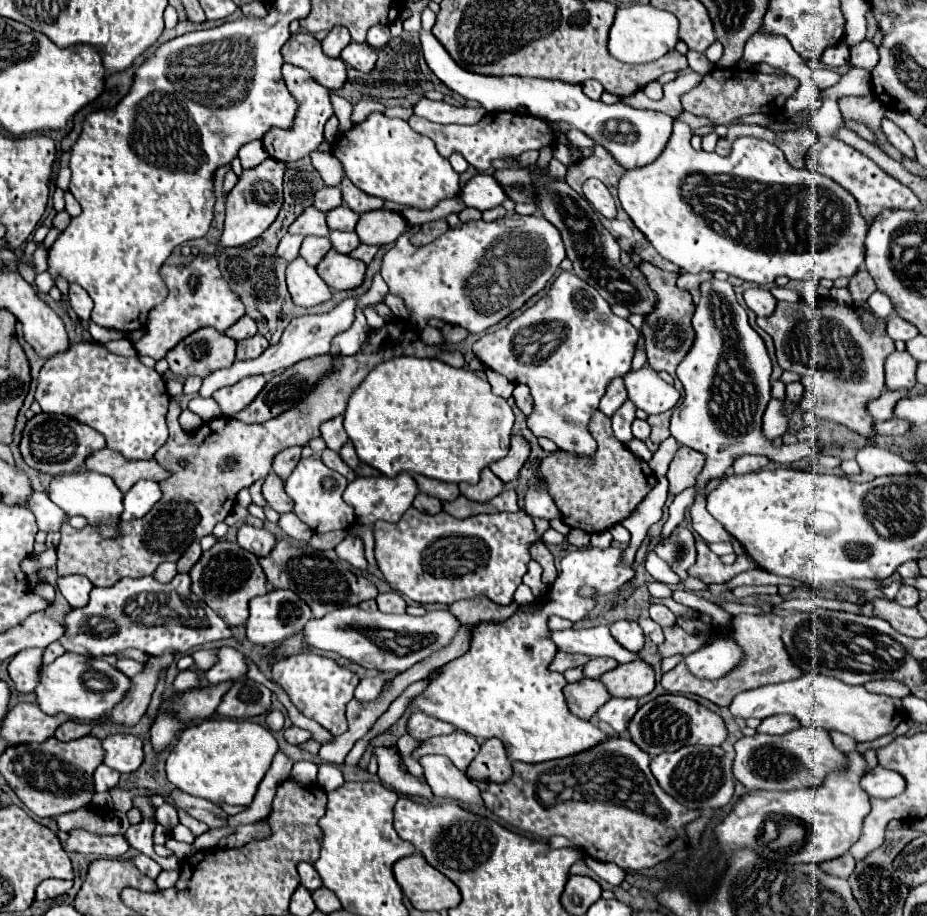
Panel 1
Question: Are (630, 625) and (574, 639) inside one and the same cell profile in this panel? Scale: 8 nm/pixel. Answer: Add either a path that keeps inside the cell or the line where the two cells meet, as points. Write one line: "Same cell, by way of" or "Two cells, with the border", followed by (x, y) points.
Two cells, with the border (608, 624), (610, 634), (612, 634), (614, 640), (620, 646), (629, 650), (629, 653), (639, 654)

